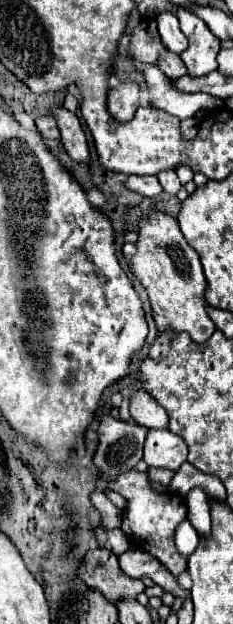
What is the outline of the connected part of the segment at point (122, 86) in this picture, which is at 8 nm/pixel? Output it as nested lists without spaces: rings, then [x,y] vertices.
[[[120,81],[108,91],[108,111],[116,121],[120,123],[130,121],[138,107],[140,107],[140,85],[136,81]]]

